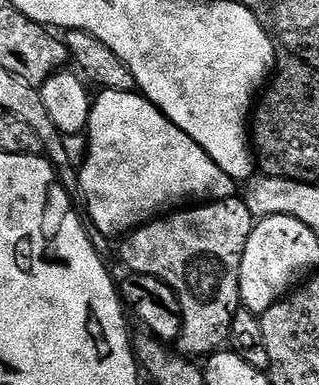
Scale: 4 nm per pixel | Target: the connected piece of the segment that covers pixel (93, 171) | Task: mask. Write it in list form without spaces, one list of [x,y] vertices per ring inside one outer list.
[[[105,89],[98,95],[100,97],[96,96],[91,106],[91,118],[85,130],[87,155],[78,179],[81,189],[83,185],[87,213],[95,224],[96,234],[108,239],[119,239],[168,211],[236,196],[237,182],[225,175],[225,171],[221,171],[221,167],[209,159],[205,150],[193,138],[185,135],[185,131],[176,127],[152,101],[138,92],[118,93]]]

